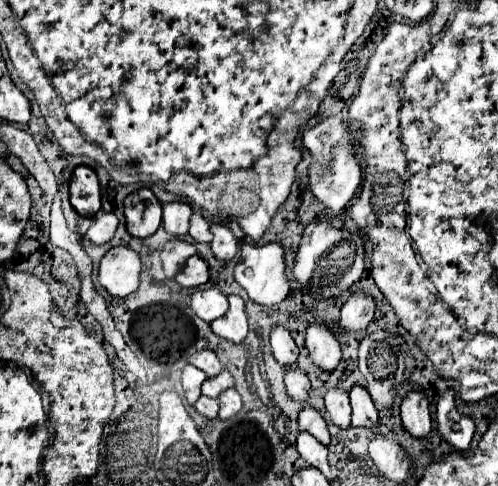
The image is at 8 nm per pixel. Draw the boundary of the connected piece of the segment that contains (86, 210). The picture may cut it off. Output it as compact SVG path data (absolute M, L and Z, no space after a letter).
M77 166L69 184L71 204L73 208L85 216L93 218L101 210L101 190L99 180L93 168L89 166Z

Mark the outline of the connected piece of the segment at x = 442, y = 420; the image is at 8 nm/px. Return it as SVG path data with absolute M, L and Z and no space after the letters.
M447 390L437 402L437 428L439 428L441 438L445 442L449 442L453 448L457 448L457 450L467 450L469 448L471 438L475 434L475 420L457 410L457 406L455 406L455 390Z

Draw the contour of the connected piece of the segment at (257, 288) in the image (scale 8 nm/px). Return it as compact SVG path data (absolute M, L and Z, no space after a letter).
M269 242L263 246L243 244L241 246L241 260L235 266L235 280L247 290L249 298L261 306L273 306L287 298L291 286L285 274L285 252L283 246L277 242Z

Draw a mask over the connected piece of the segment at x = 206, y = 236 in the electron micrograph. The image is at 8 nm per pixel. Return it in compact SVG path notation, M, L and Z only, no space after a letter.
M195 212L191 216L191 228L189 228L189 236L195 240L195 242L209 242L213 236L209 232L209 222L199 214Z

